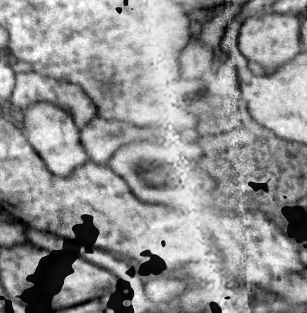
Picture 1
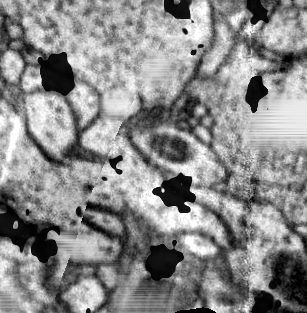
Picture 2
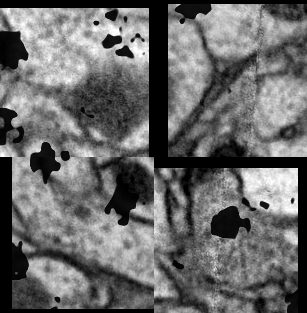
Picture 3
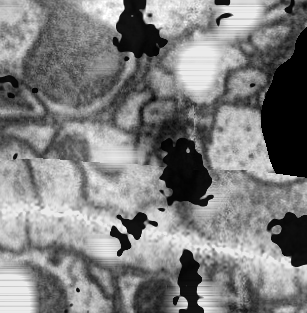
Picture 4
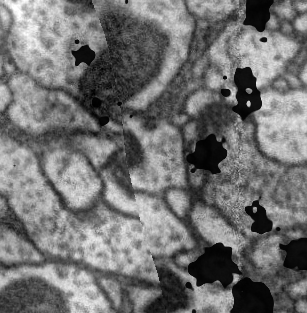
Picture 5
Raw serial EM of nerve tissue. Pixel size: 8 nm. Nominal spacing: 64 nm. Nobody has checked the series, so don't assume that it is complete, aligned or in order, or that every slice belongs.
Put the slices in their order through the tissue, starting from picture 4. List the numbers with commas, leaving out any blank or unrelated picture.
4, 5, 3, 1, 2

